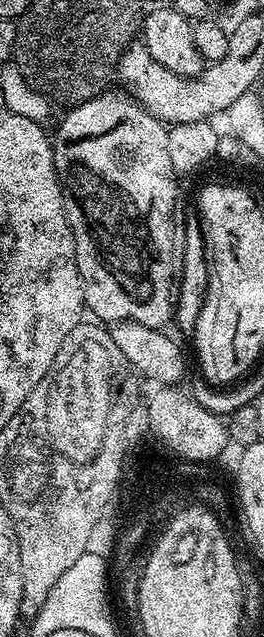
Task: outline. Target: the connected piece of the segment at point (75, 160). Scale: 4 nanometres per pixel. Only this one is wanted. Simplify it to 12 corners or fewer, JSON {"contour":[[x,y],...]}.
{"contour":[[107,91],[54,164],[86,309],[176,313],[168,128]]}

